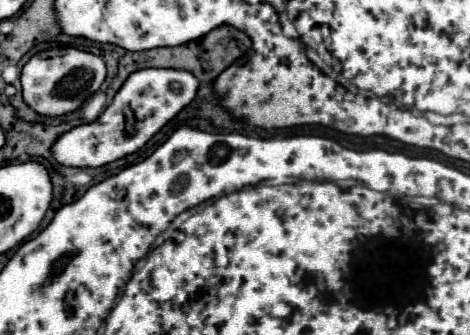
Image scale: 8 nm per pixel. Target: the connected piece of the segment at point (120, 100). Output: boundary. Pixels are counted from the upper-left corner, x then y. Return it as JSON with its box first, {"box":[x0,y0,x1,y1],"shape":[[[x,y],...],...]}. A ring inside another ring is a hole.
{"box":[53,68,199,168],"shape":[[[145,68],[141,72],[143,74],[131,74],[125,80],[113,102],[95,122],[69,130],[53,144],[53,154],[59,164],[75,168],[97,168],[129,156],[137,152],[151,136],[155,136],[197,96],[199,80],[191,72],[169,68]],[[127,109],[133,110],[129,116]]]}

